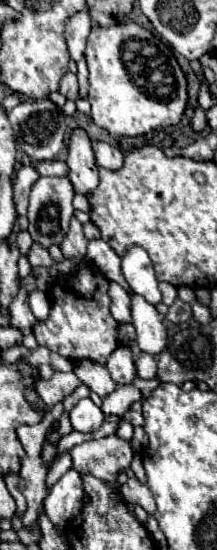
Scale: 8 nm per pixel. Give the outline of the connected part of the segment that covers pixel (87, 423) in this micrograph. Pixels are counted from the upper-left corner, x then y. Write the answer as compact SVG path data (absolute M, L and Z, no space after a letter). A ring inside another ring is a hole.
M83 398L75 404L75 408L69 412L71 416L71 424L73 424L73 430L77 432L83 432L83 434L89 434L89 432L95 432L103 420L105 420L105 414L101 412L99 406L93 404L91 398Z

